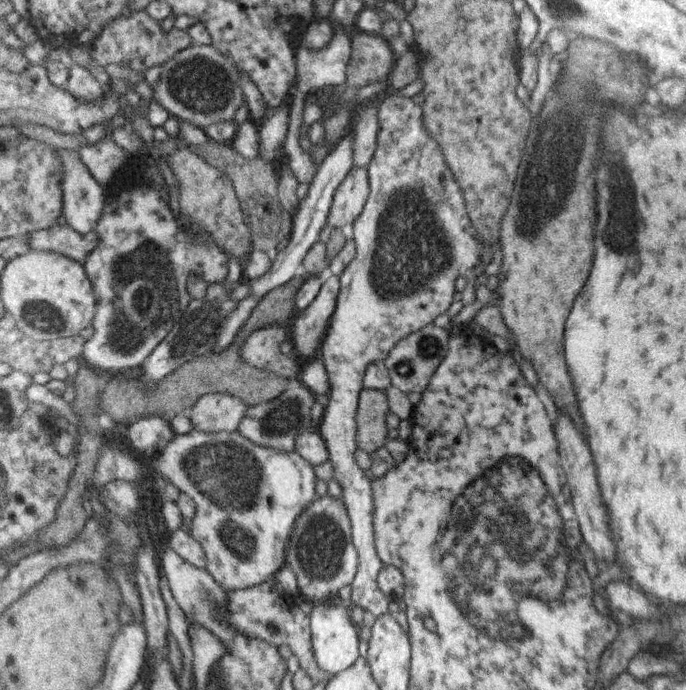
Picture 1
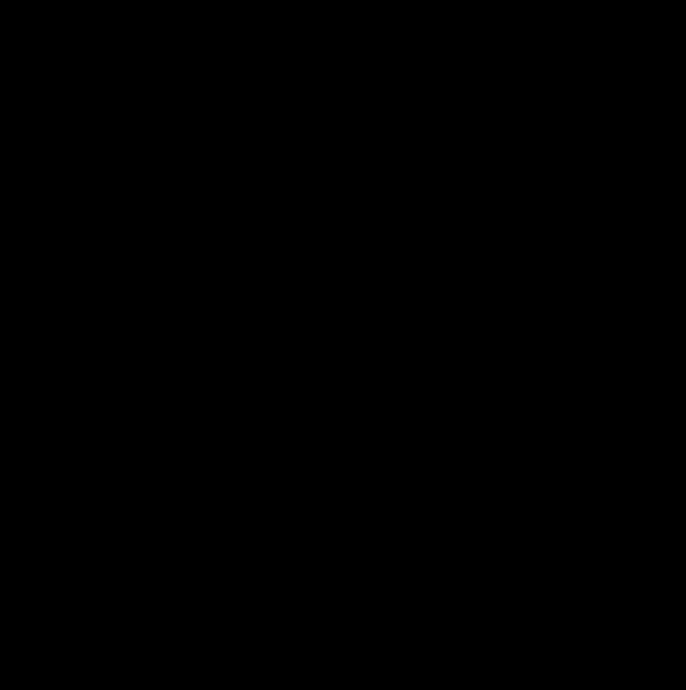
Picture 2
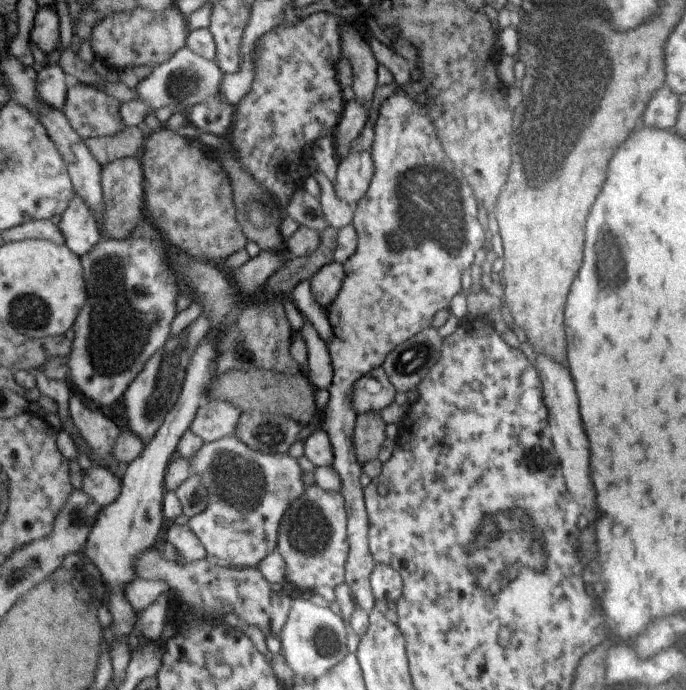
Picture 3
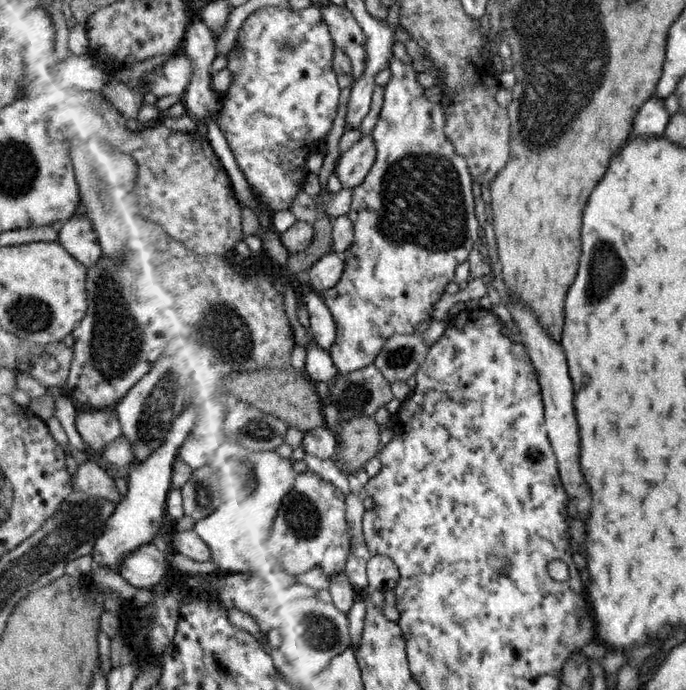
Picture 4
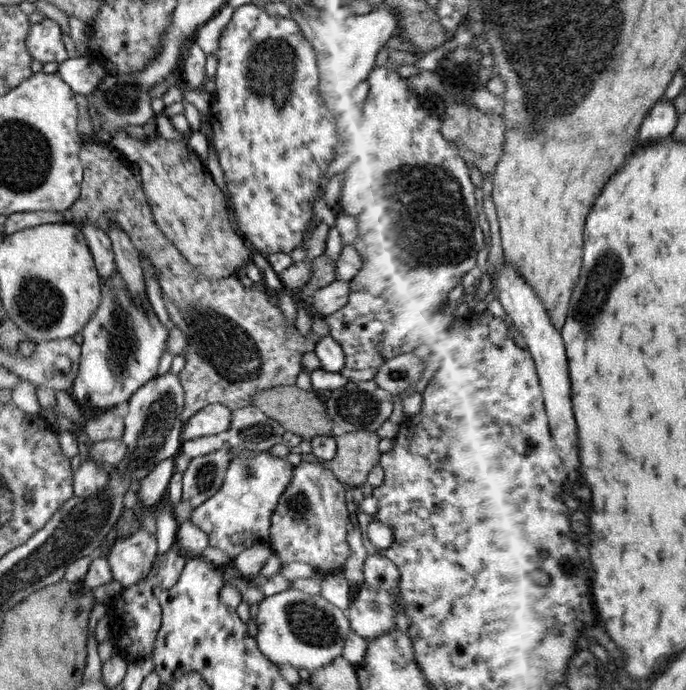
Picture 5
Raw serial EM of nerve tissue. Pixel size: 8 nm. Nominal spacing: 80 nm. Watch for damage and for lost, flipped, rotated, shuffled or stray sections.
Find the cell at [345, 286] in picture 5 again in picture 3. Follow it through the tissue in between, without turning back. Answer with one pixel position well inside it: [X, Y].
[327, 284]

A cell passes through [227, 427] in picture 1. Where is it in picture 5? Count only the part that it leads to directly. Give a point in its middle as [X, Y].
[215, 419]

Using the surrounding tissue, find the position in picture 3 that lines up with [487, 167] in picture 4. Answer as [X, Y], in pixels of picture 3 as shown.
[490, 172]

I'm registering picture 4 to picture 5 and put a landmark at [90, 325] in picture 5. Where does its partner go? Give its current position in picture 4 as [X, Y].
[79, 328]

